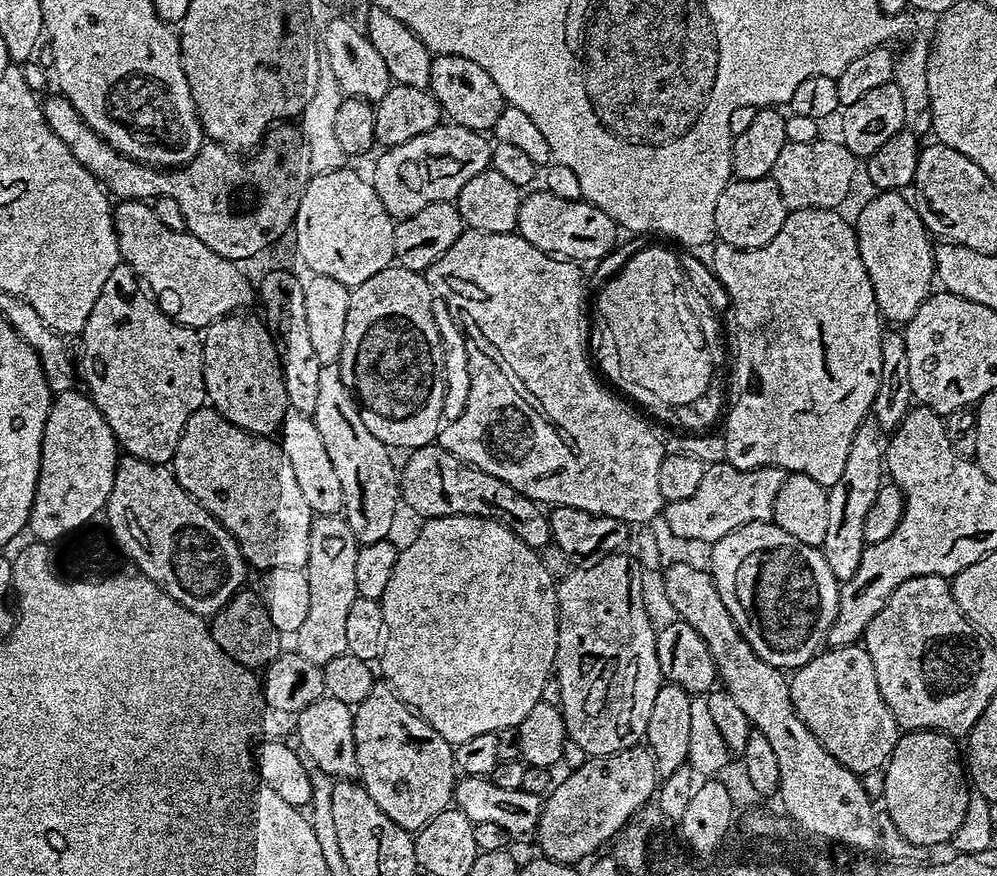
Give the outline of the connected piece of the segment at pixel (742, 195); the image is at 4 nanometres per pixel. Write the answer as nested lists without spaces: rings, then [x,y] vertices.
[[[766,176],[753,180],[729,180],[718,194],[718,206],[714,206],[714,226],[719,243],[735,248],[761,248],[782,230],[789,210],[779,194],[778,186]]]

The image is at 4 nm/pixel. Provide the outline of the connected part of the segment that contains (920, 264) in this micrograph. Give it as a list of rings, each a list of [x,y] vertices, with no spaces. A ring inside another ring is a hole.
[[[877,191],[876,196],[872,196],[864,205],[860,208],[860,213],[854,216],[854,227],[856,229],[856,237],[858,238],[858,250],[862,254],[862,262],[866,266],[866,274],[870,274],[870,282],[874,286],[874,298],[876,299],[876,305],[880,307],[881,317],[885,321],[893,320],[893,325],[904,326],[907,325],[909,320],[914,318],[914,314],[918,314],[918,306],[922,306],[922,302],[928,299],[930,293],[934,288],[934,273],[936,270],[936,263],[932,257],[934,251],[934,240],[930,235],[928,228],[922,222],[922,218],[916,213],[916,205],[911,199],[908,200],[904,197],[905,193],[903,191],[898,192],[882,192]]]

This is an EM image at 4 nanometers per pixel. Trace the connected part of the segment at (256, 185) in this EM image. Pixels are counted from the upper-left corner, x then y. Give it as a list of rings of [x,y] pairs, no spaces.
[[[53,94],[48,101],[43,101],[42,107],[50,130],[66,142],[66,150],[70,150],[117,201],[155,202],[160,196],[174,198],[174,202],[182,206],[185,229],[198,238],[198,242],[206,242],[214,254],[222,254],[222,258],[233,262],[245,262],[266,251],[287,232],[289,235],[296,223],[298,202],[302,202],[302,194],[313,175],[301,129],[291,128],[293,125],[288,122],[273,127],[259,147],[245,155],[248,156],[245,160],[240,157],[243,155],[223,144],[208,142],[185,167],[165,170],[139,164],[115,152],[64,96]]]

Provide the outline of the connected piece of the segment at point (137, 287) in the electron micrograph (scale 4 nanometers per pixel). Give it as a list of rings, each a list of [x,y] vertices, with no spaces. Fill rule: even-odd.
[[[121,262],[118,266],[114,266],[114,270],[110,270],[110,278],[106,278],[106,282],[102,285],[102,294],[98,294],[98,302],[94,302],[94,310],[90,310],[90,318],[84,327],[83,340],[84,357],[78,360],[78,372],[79,375],[80,372],[84,375],[84,380],[88,383],[88,388],[86,387],[87,395],[96,403],[96,408],[106,418],[110,430],[116,435],[117,445],[129,456],[137,456],[151,464],[171,465],[172,460],[176,457],[178,442],[182,438],[186,422],[197,410],[205,407],[206,404],[206,393],[204,391],[204,346],[201,333],[197,329],[188,328],[176,320],[171,320],[156,305],[155,300],[146,291],[144,285],[136,279],[136,272],[131,266]]]

